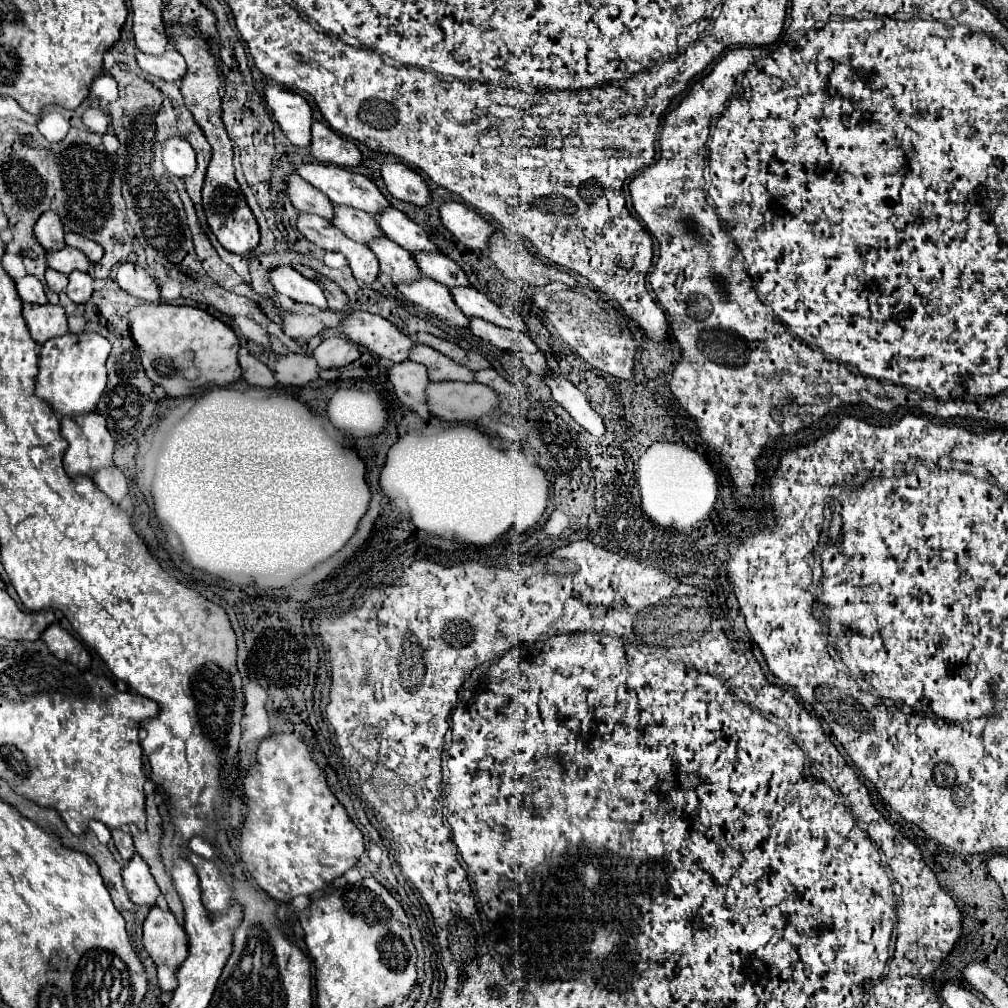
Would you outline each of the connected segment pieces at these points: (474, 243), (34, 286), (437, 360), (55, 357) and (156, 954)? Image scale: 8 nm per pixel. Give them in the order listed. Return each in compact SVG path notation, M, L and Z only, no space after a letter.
M448 201L440 207L444 227L472 251L486 251L496 227L464 203Z
M26 275L22 279L15 280L15 284L20 297L22 297L22 301L38 303L38 305L46 305L48 303L46 293L44 293L44 287L42 287L42 283L36 277Z
M414 345L408 359L422 363L428 369L430 381L474 381L470 369L454 363L450 357L444 357L426 345Z
M64 333L48 339L38 357L40 375L36 395L48 401L56 415L76 417L94 411L106 387L106 359L110 349L110 341L98 333Z
M160 907L150 909L142 925L142 945L158 967L160 989L174 991L176 971L188 957L188 941L172 911Z

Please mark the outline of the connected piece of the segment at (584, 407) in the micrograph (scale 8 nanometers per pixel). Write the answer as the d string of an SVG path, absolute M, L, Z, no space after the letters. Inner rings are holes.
M554 371L554 377L544 377L544 381L552 389L554 401L558 401L580 427L584 427L594 437L602 437L606 433L600 415L590 407L588 399L568 379Z

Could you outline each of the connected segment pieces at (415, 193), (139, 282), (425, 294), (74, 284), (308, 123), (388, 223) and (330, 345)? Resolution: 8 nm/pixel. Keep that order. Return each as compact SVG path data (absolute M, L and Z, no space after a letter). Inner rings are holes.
M404 163L382 165L382 177L394 199L400 199L418 207L424 207L432 201L426 181Z
M136 263L120 265L118 273L116 273L116 281L132 297L138 297L138 299L144 299L144 301L152 301L152 303L160 299L158 283L154 281L154 277L150 277L146 273L144 267L140 267Z
M424 277L420 281L414 281L410 285L398 285L398 291L410 299L412 303L424 307L426 311L458 325L458 327L468 327L470 317L464 315L458 305L454 305L452 293L446 285L438 285L436 281Z
M82 271L70 273L70 283L66 287L66 295L74 303L86 303L92 295L92 277L88 273L82 273Z
M272 85L264 93L268 107L274 113L274 119L282 127L284 135L296 145L296 147L310 147L310 127L312 127L312 107L308 101L282 85Z
M392 207L390 211L380 213L374 219L378 221L386 237L398 243L402 249L410 253L440 253L440 249L430 241L428 233L420 225L410 221L402 211Z
M330 337L324 339L312 353L320 369L332 369L332 367L344 367L350 365L360 357L358 347L344 339L344 337Z

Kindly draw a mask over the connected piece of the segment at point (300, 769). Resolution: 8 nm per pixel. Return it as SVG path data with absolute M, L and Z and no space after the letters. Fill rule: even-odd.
M274 733L260 741L256 763L244 779L246 817L240 853L250 875L272 899L288 903L296 895L322 895L332 881L354 867L364 853L364 837L330 791L324 771L294 733Z

